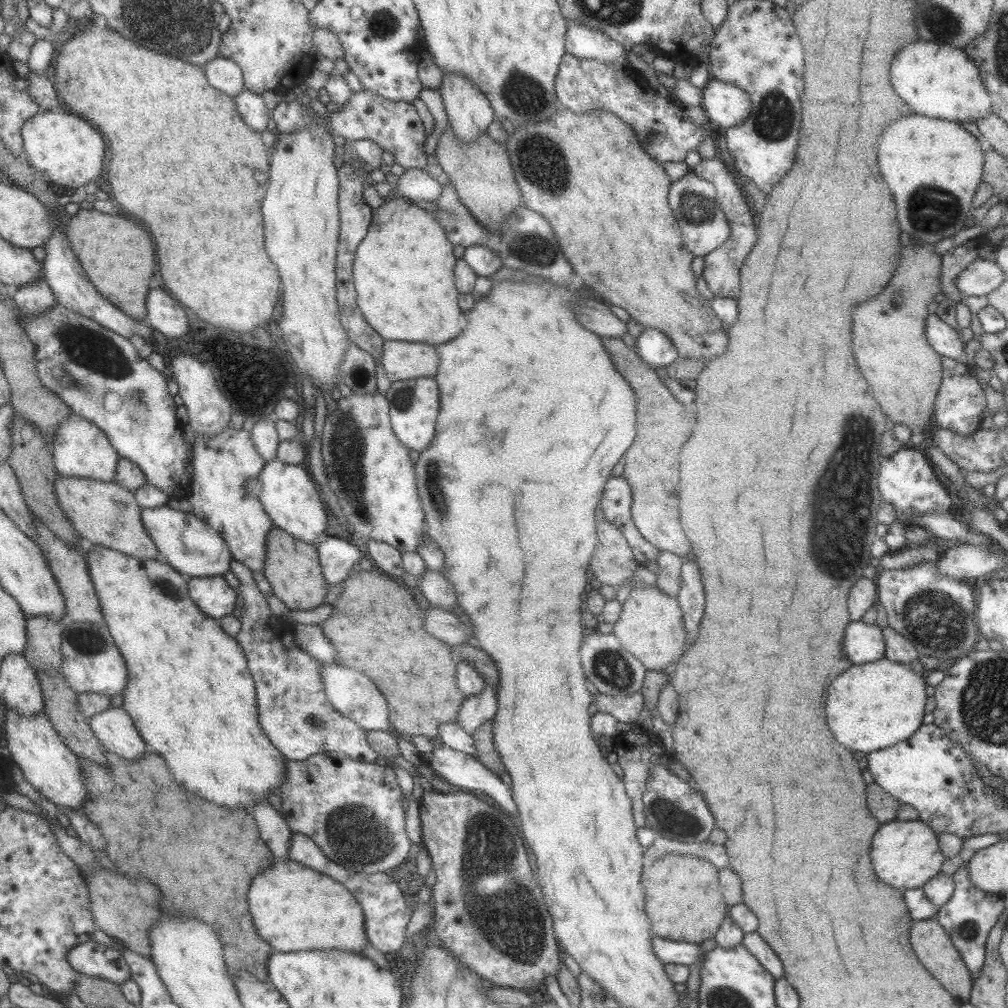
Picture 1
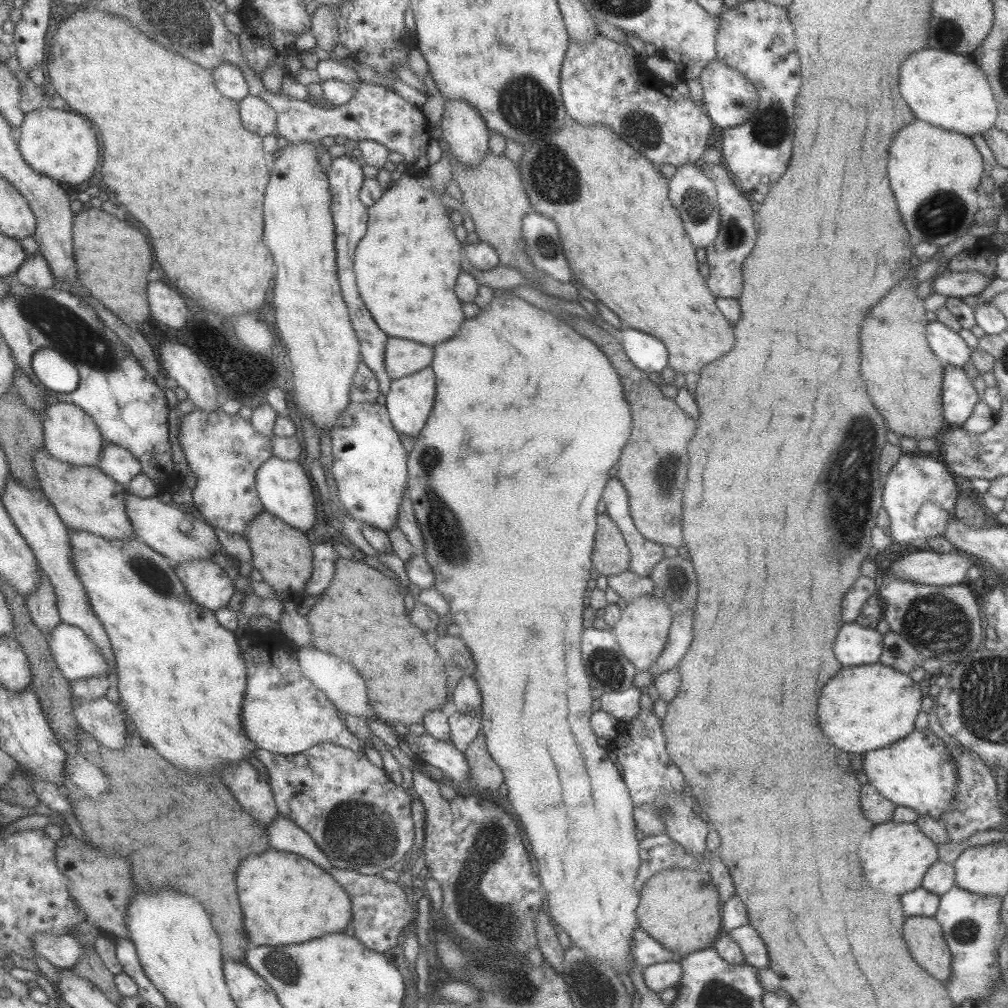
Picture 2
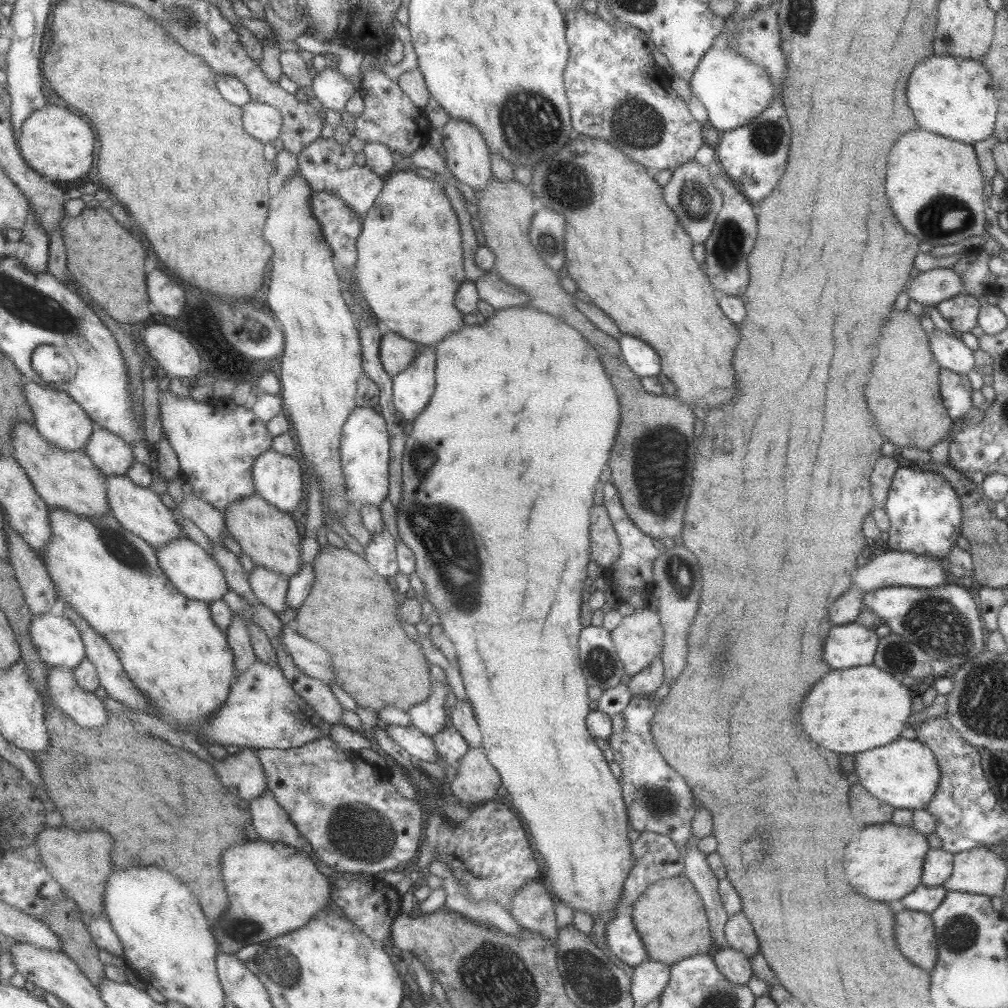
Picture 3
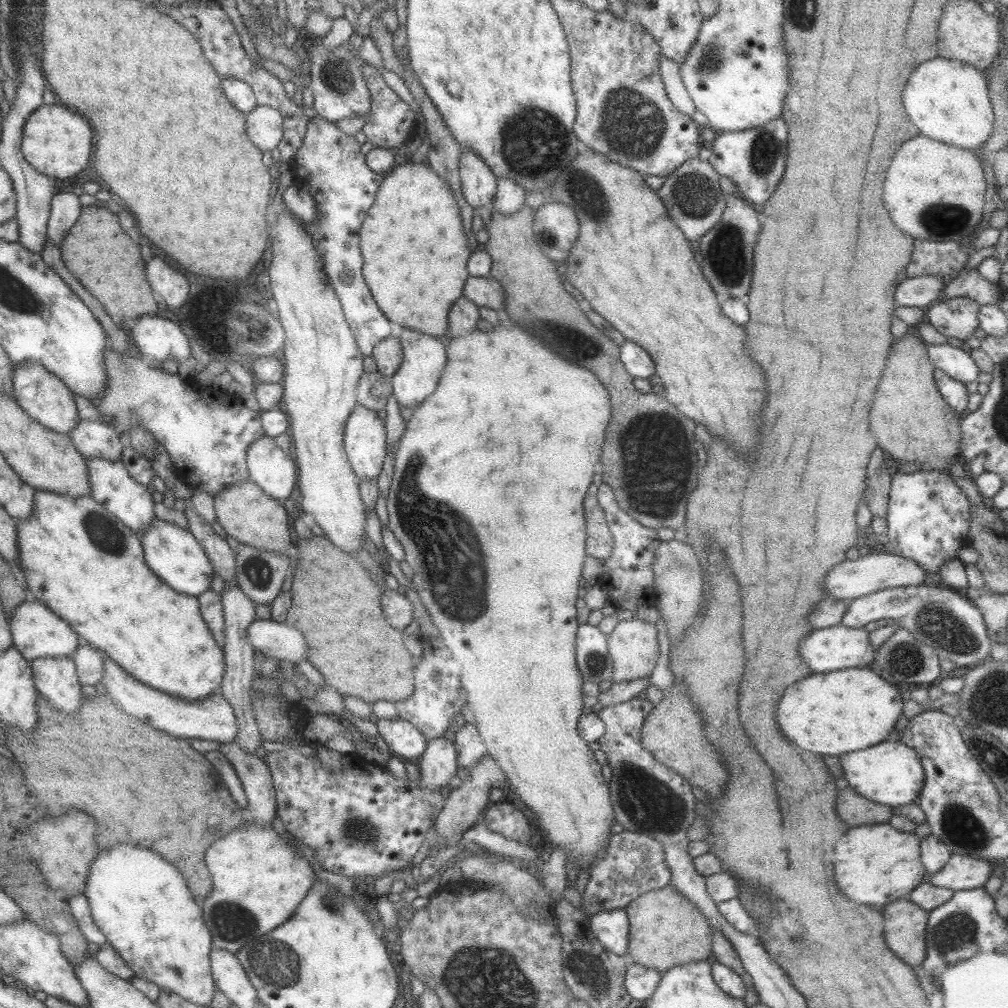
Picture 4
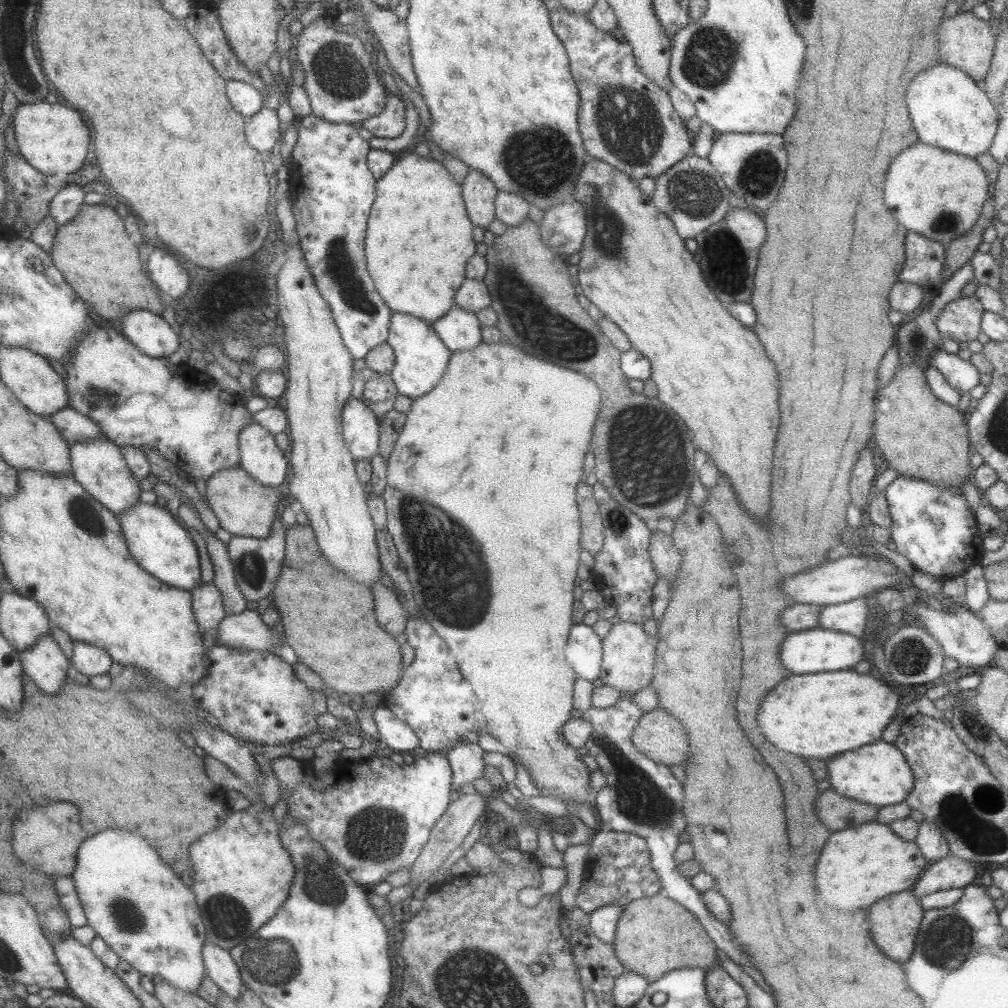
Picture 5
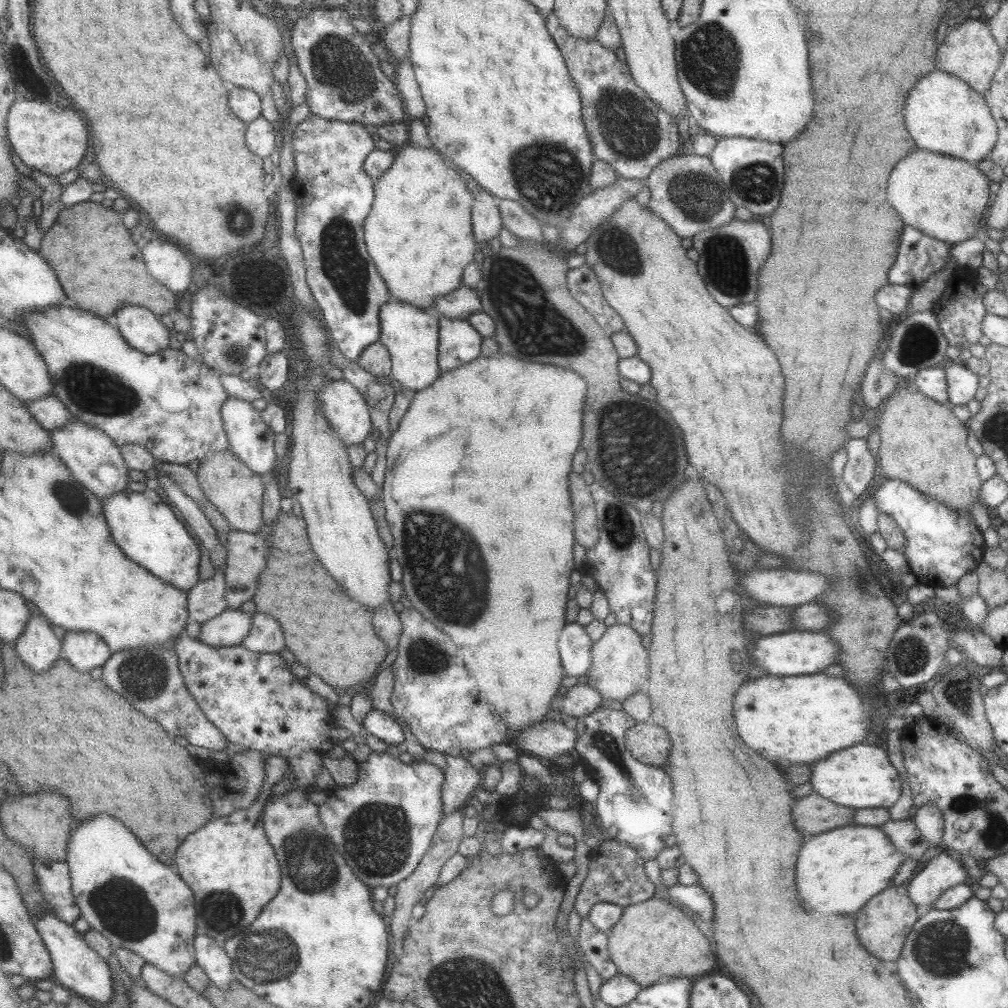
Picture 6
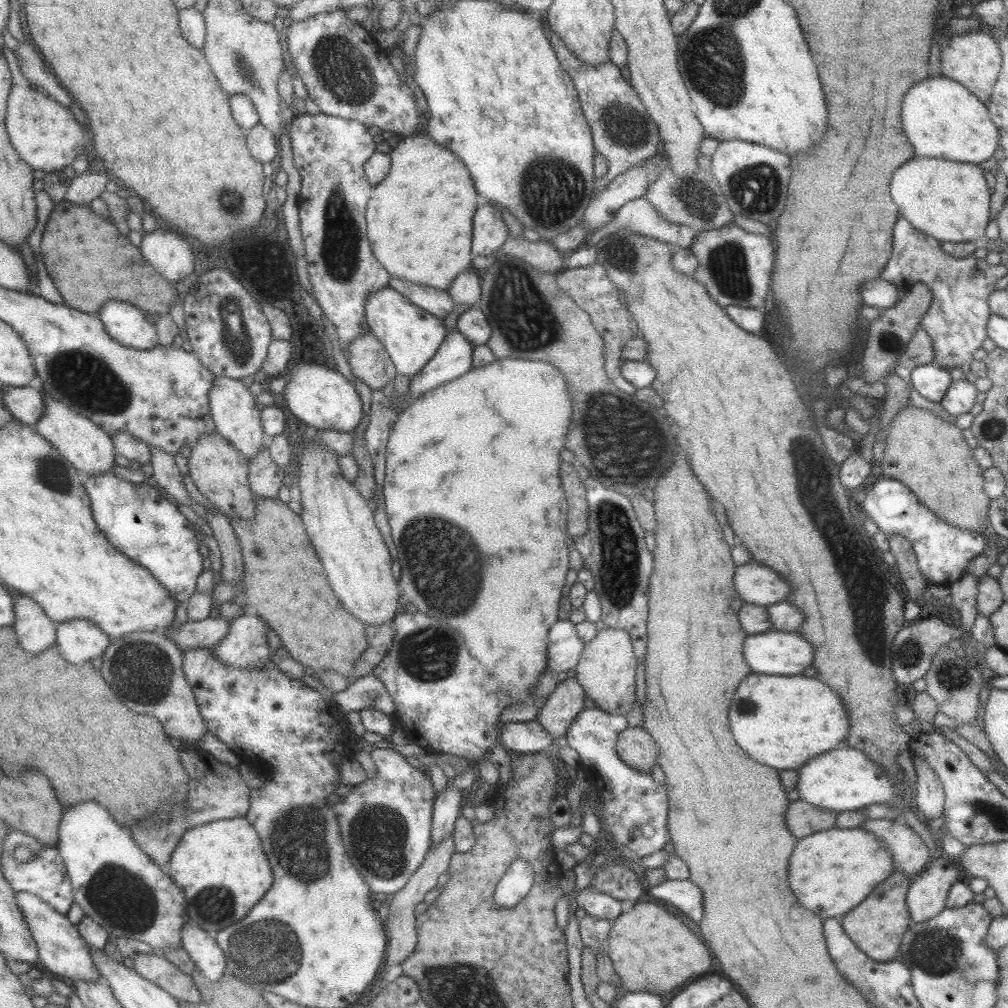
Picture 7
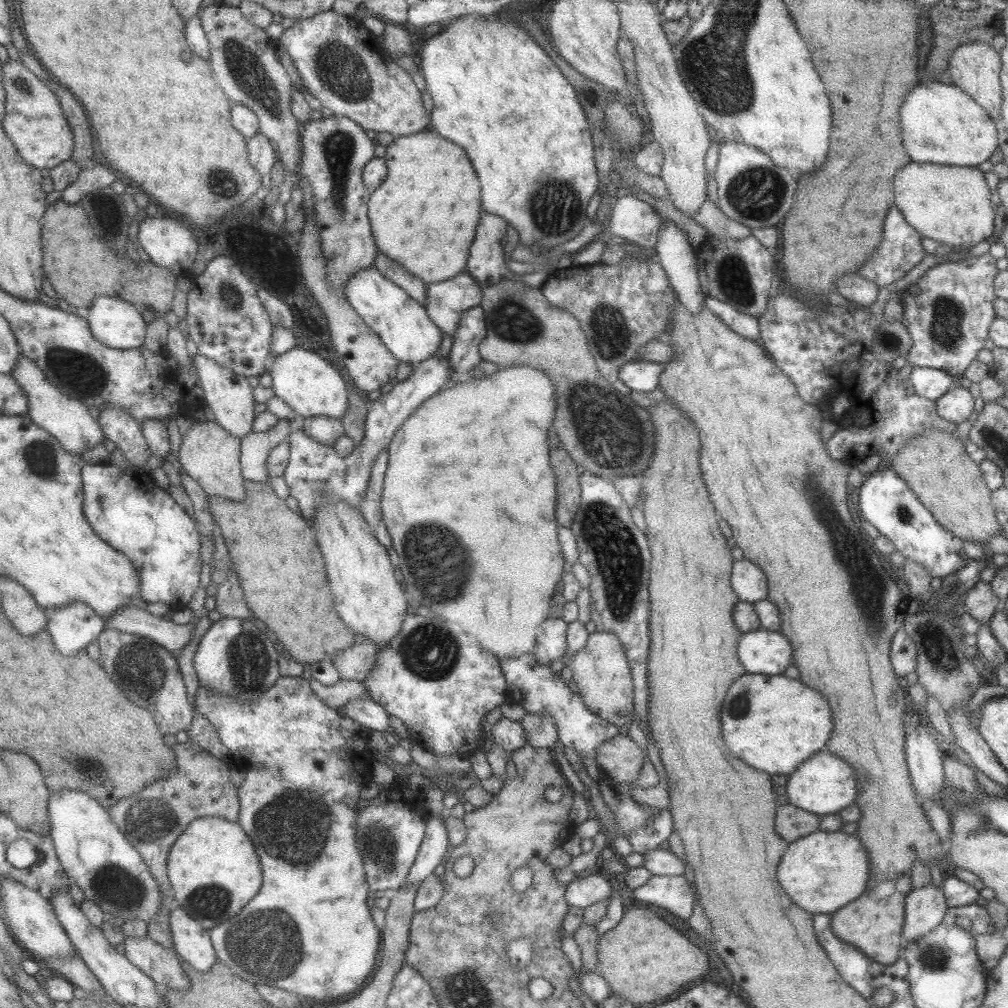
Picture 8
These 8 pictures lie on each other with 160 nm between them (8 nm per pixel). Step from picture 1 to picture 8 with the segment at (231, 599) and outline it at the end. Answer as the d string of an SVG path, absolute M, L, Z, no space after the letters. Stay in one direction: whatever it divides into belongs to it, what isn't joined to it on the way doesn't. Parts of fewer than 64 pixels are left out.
M84 463L82 477L82 513L93 532L117 552L124 554L137 569L139 577L138 598L145 605L151 602L162 602L169 606L171 612L185 609L193 593L199 587L200 542L195 524L187 513L155 484L149 473L109 464Z

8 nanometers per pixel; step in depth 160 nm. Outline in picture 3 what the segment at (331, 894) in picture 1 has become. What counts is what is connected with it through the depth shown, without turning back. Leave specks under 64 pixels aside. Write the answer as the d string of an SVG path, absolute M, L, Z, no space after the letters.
M265 839L247 840L243 844L233 844L221 854L221 880L227 892L227 908L219 920L213 924L213 936L219 951L234 954L243 946L263 942L302 927L323 907L328 907L329 883L327 877L319 873L314 862L298 848L277 841Z

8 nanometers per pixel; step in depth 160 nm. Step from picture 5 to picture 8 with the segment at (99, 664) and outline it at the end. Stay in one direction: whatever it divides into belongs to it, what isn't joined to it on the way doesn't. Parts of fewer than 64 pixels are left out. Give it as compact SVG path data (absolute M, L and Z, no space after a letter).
M75 601L47 610L45 629L50 633L55 648L67 656L80 651L91 641L95 640L104 629L104 619L96 615L88 604Z

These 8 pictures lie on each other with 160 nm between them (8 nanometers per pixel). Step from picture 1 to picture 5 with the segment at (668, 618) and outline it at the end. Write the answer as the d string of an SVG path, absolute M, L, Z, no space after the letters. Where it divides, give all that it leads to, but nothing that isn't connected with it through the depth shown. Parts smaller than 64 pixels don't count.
M618 621L601 639L602 661L598 674L601 684L616 688L619 692L634 693L650 684L655 664L654 641L642 629L642 625Z

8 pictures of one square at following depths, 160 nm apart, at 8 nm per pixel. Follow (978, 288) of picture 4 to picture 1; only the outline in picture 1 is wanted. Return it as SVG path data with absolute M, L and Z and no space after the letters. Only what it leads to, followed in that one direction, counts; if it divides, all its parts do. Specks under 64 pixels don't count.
M983 235L955 246L941 257L940 290L941 294L953 302L959 302L963 296L955 287L957 274L971 262L978 259L994 262L997 245L991 244Z

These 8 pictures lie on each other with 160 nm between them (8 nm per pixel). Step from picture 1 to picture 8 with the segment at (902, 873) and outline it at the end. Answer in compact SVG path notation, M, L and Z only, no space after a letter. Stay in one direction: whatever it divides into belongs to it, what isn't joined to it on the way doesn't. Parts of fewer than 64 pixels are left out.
M817 830L788 843L775 876L785 894L803 910L811 914L831 914L847 902L855 900L865 888L869 876L869 860L855 834L839 830Z

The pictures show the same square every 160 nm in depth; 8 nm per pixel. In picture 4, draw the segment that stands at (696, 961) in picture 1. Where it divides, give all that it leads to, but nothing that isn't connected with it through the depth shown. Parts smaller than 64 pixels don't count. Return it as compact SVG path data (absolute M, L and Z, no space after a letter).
M624 909L604 910L589 916L590 931L609 952L627 957L628 918Z

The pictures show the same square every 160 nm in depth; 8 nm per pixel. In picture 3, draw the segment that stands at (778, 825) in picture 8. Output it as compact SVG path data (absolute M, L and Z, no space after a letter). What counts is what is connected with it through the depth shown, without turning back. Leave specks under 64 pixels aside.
M857 784L849 788L849 808L859 822L873 825L889 822L894 811L892 806L879 802Z

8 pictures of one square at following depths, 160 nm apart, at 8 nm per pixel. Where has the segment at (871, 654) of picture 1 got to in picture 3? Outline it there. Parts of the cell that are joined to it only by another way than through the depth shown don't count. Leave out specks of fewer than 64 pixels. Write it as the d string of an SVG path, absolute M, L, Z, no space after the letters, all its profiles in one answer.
M857 622L833 625L822 646L822 658L833 670L869 666L879 639L874 630Z

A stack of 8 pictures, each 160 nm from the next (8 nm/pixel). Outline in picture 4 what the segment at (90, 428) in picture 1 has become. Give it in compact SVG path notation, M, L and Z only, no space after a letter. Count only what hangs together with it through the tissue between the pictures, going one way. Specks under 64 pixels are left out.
M27 361L15 365L13 378L15 384L15 397L21 407L39 424L55 432L68 436L68 432L81 422L75 410L75 401L69 388L57 376L51 376L47 369L39 363Z

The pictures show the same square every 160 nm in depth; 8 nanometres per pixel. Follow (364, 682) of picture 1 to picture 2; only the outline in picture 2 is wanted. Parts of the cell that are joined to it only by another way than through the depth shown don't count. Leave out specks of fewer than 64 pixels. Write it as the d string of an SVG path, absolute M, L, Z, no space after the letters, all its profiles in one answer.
M313 646L298 647L296 661L303 676L308 678L313 686L323 691L323 694L332 702L335 709L351 716L361 717L361 720L365 722L376 719L368 705L365 683L351 664L341 662L337 656L331 656L331 654Z

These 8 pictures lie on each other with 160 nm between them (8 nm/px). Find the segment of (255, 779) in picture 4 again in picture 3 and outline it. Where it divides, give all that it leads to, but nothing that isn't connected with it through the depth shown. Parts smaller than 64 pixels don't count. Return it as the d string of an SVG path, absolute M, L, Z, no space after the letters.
M267 789L259 798L248 802L252 827L259 838L288 844L303 851L312 861L317 861L311 845L305 840L289 820L287 813L277 804Z

